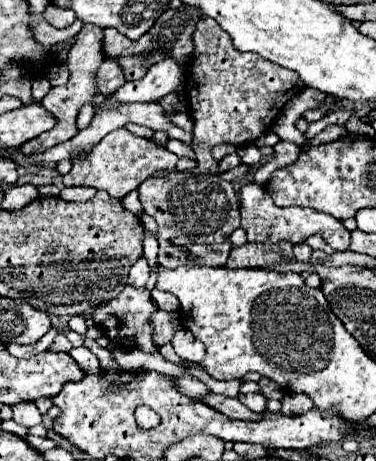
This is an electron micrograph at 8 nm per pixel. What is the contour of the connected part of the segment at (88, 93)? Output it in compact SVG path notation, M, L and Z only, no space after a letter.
M85 24L81 28L81 32L77 34L77 42L69 50L69 56L67 56L67 62L65 62L67 68L69 68L69 82L65 86L51 88L49 94L41 101L41 105L55 116L57 126L53 130L49 130L49 134L41 134L41 138L33 138L33 142L25 142L25 146L19 148L23 154L45 152L45 150L57 146L59 142L73 138L73 134L77 134L77 126L75 126L77 112L81 110L81 106L85 102L95 102L97 96L99 96L95 76L97 76L97 66L101 66L101 62L105 58L105 54L101 54L101 34L103 34L103 28L97 28L93 24Z

